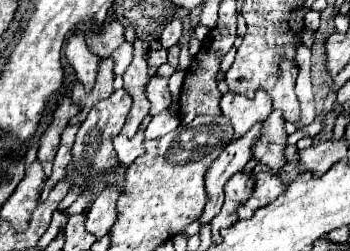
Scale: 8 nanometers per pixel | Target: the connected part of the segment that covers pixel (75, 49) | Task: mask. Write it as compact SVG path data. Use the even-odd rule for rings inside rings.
M72 35L68 39L66 45L66 59L68 63L74 67L78 81L84 85L86 91L90 91L94 87L94 79L98 75L98 65L100 65L100 57L90 53L84 37L82 35Z

